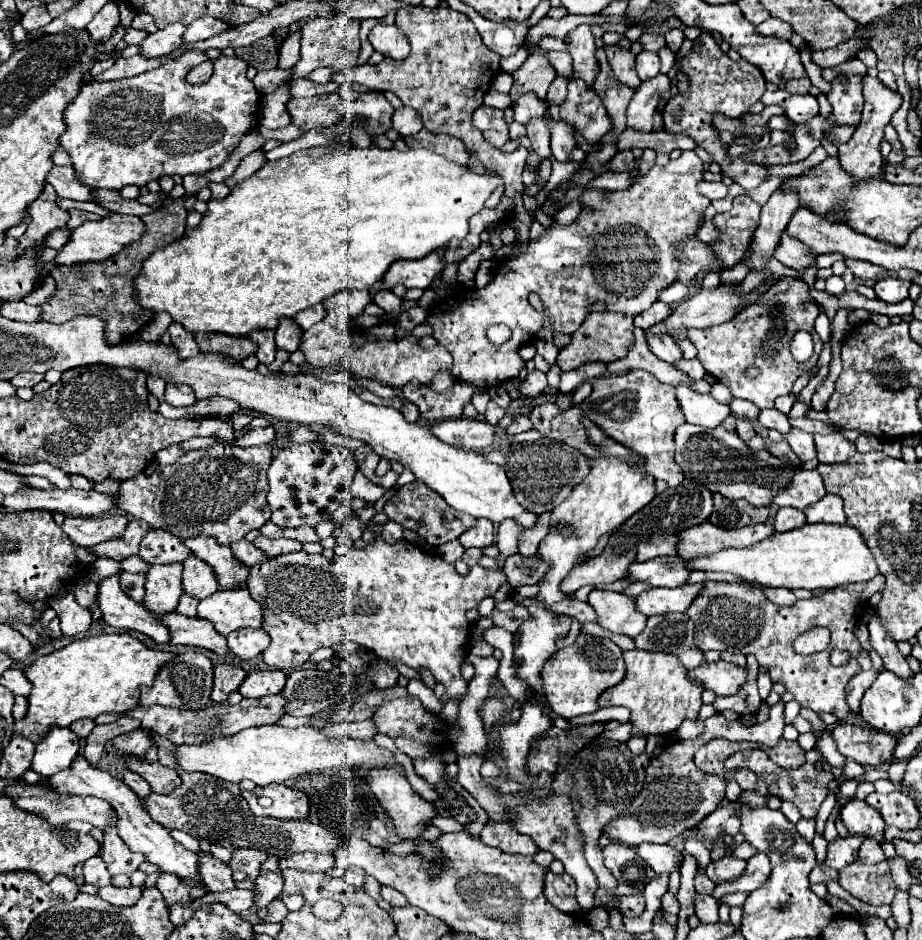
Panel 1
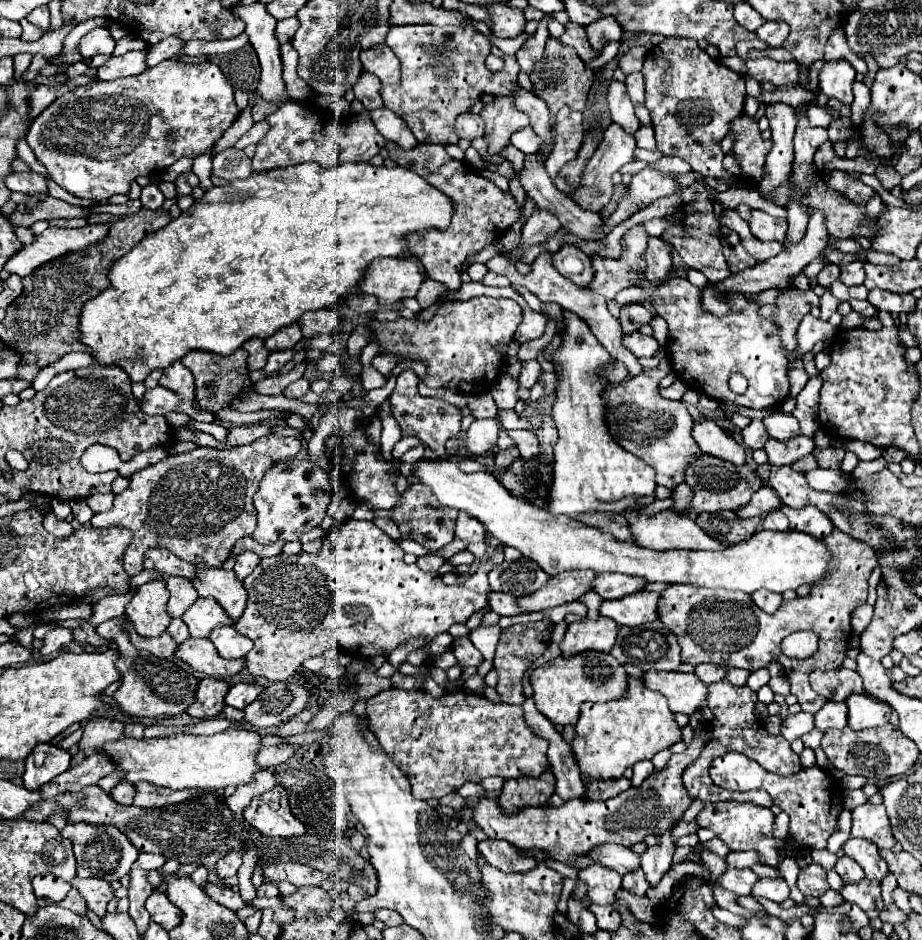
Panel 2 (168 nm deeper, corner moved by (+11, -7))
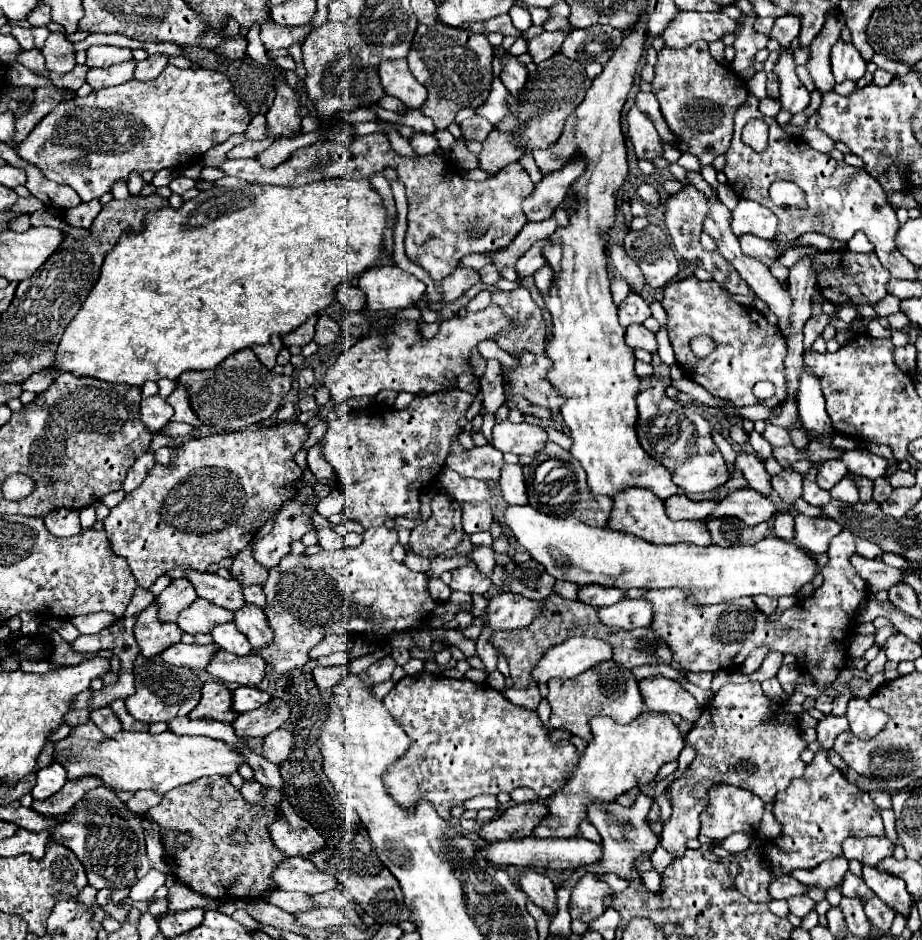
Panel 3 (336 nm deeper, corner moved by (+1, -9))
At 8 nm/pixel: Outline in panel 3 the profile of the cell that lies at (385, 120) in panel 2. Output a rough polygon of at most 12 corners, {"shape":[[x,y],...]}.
{"shape":[[414,132],[410,146],[418,156],[438,150],[434,134]]}

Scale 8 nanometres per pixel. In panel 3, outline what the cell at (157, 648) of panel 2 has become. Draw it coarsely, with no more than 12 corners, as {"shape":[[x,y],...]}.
{"shape":[[172,644],[160,656],[174,666],[204,670],[216,644]]}

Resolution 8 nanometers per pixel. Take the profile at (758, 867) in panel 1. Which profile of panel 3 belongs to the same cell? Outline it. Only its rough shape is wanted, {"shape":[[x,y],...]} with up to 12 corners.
{"shape":[[808,896],[788,898],[790,912],[798,918],[816,906]]}

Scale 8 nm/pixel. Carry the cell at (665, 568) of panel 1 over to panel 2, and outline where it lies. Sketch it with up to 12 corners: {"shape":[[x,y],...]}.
{"shape":[[596,574],[592,590],[602,600],[618,600],[642,590],[642,578]]}

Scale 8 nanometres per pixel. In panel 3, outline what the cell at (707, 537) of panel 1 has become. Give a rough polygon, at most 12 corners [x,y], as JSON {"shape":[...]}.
{"shape":[[650,490],[614,496],[608,528],[652,544],[712,544],[700,520],[670,520]]}

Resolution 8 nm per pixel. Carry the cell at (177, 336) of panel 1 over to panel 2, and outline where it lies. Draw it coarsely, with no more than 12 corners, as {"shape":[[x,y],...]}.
{"shape":[[180,360],[162,372],[158,384],[176,392],[182,412],[196,422],[212,414],[194,408],[194,378]]}

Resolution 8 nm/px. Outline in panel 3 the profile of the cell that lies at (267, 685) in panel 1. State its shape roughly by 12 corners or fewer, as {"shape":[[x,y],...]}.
{"shape":[[240,686],[232,692],[232,708],[242,714],[260,708],[270,694]]}

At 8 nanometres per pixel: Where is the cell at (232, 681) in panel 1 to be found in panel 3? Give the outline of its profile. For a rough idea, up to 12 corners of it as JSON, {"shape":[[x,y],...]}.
{"shape":[[222,682],[204,684],[188,716],[232,724],[232,692]]}

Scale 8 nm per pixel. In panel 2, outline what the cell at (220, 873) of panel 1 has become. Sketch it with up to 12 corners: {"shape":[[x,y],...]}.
{"shape":[[206,884],[206,894],[214,902],[234,910],[246,906],[240,894],[228,886]]}

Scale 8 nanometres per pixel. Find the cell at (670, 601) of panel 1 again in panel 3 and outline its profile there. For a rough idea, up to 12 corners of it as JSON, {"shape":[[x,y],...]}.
{"shape":[[624,598],[600,608],[606,626],[630,630],[650,626],[652,604]]}

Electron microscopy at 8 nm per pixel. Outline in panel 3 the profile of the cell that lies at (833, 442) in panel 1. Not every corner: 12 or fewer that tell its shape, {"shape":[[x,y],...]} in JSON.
{"shape":[[848,450],[842,462],[856,476],[876,480],[888,462],[870,450]]}

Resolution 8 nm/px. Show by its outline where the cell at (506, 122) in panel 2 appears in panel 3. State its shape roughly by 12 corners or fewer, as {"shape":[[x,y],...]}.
{"shape":[[494,128],[484,140],[480,168],[494,176],[524,148]]}

